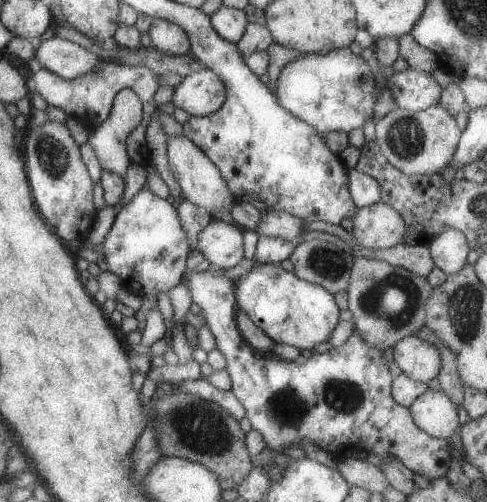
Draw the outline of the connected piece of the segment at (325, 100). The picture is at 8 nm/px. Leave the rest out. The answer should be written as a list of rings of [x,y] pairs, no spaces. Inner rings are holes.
[[[348,47],[324,54],[302,53],[300,58],[294,58],[286,66],[282,66],[276,80],[276,99],[286,112],[312,126],[320,138],[325,139],[328,132],[344,132],[348,135],[354,128],[362,129],[366,120],[373,119],[374,90],[377,89],[373,76],[368,64],[359,55],[352,54]]]

